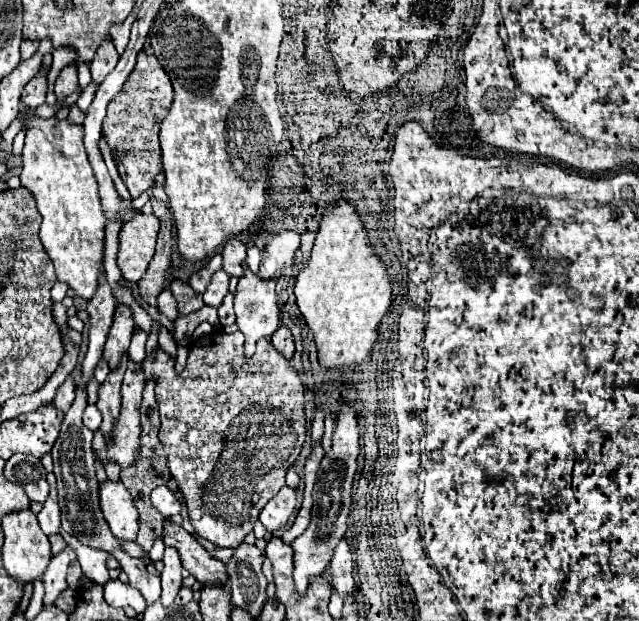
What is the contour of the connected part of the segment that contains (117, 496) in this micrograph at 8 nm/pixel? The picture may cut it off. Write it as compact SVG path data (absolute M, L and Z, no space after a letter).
M111 480L99 486L101 486L101 510L105 514L111 532L119 540L135 542L139 532L139 514L129 490L123 486L123 482Z

